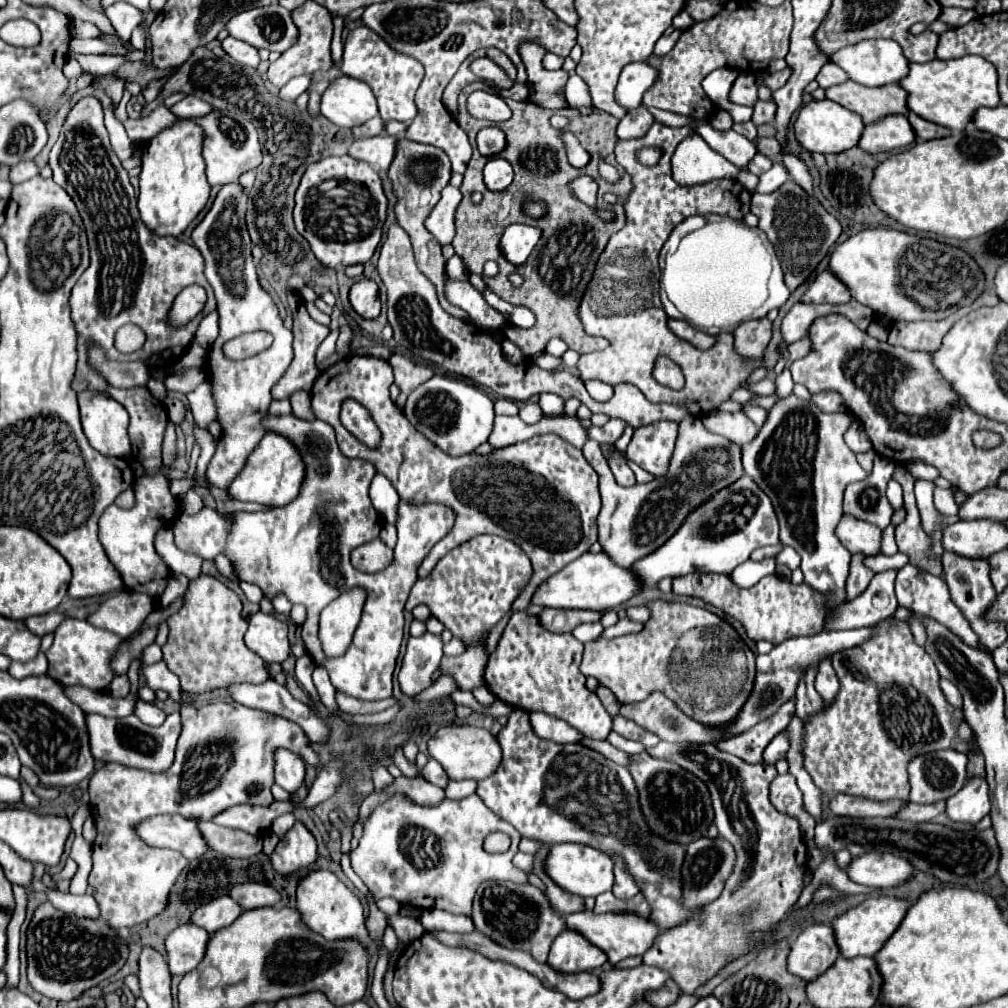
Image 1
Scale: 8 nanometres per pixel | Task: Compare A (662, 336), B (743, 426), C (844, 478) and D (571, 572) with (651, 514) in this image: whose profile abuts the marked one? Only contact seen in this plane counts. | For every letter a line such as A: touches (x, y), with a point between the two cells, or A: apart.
A: touches (695, 416)
B: touches (719, 434)
C: touches (740, 460)
D: touches (613, 561)

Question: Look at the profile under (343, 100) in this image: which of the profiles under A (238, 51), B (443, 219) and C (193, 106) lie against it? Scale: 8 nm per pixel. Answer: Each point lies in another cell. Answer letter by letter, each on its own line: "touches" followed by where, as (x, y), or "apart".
A: apart
B: apart
C: apart

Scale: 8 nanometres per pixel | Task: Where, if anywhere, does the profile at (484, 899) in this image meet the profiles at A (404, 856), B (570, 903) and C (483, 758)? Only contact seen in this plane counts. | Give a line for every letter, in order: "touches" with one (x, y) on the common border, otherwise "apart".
A: touches (493, 879)
B: touches (552, 906)
C: apart

